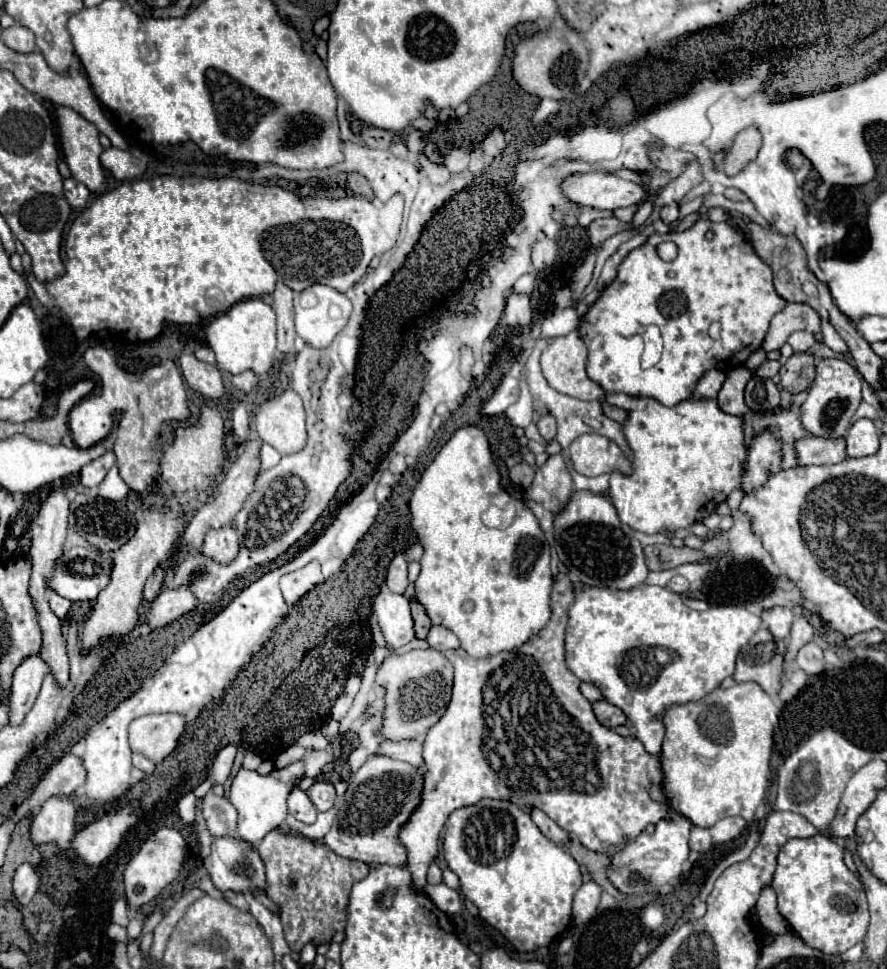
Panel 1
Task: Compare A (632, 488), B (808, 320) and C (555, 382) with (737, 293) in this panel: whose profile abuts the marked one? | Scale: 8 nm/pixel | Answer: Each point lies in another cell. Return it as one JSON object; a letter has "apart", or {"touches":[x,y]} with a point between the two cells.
{"A":{"touches":[649,397]},"B":{"touches":[769,324]},"C":{"touches":[586,364]}}

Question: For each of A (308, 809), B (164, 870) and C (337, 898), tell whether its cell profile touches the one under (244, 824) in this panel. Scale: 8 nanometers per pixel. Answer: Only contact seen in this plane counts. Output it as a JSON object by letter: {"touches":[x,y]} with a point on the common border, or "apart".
{"A":{"touches":[287,798]},"B":"apart","C":{"touches":[266,834]}}

